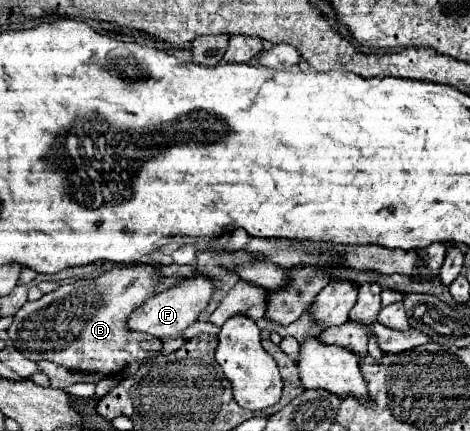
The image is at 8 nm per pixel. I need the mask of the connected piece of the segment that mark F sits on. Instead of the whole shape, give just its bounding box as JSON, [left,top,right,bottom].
[128,272,220,338]

